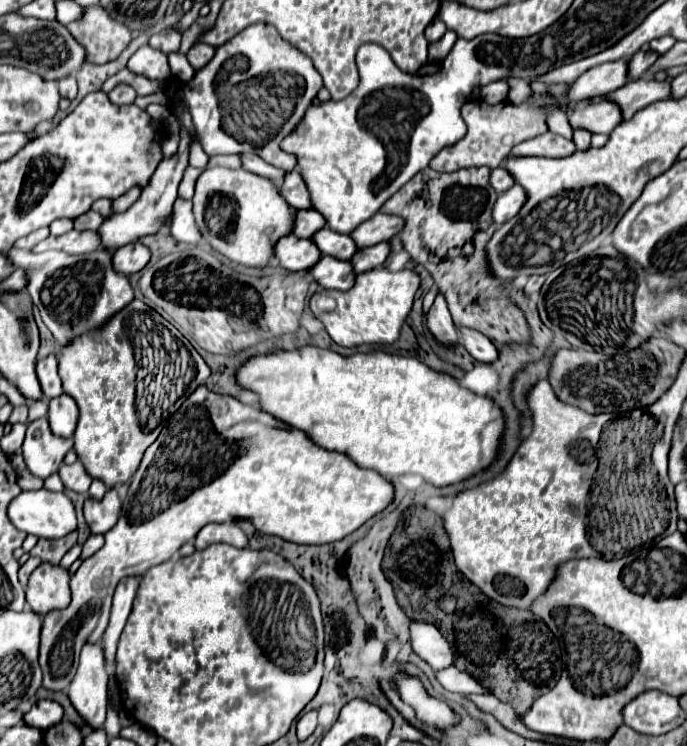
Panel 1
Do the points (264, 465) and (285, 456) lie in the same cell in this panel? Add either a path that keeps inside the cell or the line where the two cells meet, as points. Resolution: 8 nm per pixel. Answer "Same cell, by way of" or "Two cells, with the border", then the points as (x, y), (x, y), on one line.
Same cell, by way of (274, 467)

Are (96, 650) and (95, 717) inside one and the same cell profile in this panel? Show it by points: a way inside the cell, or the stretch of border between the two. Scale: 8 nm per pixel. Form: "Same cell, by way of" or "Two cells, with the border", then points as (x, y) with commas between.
Same cell, by way of (87, 688), (92, 710), (90, 719)

